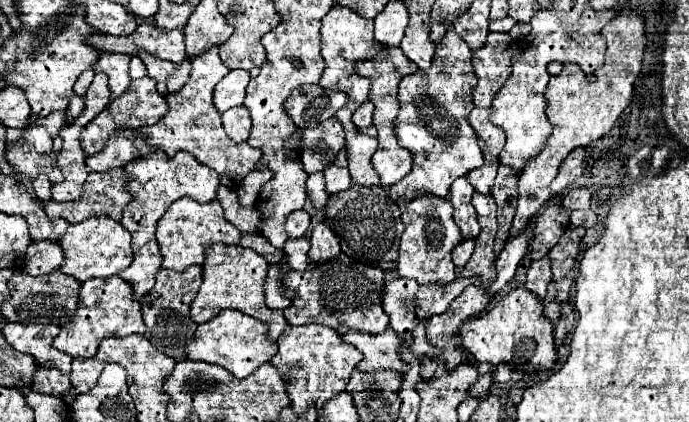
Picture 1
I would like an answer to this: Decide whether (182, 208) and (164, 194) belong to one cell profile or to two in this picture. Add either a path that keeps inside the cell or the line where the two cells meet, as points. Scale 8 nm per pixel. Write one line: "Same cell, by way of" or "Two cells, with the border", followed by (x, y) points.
Two cells, with the border (162, 259), (156, 232), (157, 225), (165, 211), (177, 199), (181, 199), (181, 197), (187, 196), (199, 203), (208, 203), (217, 198)

